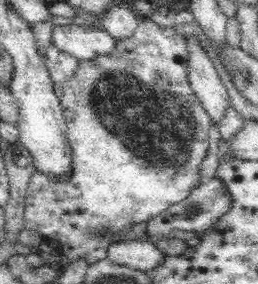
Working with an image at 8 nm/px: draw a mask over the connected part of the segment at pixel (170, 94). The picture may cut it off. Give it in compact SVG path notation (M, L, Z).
M140 16L133 34L129 35L129 38L120 40L110 54L93 58L92 60L80 61L74 71L74 76L71 79L67 79L66 82L55 84L54 92L63 106L64 116L67 120L69 143L73 149L72 177L68 181L61 182L55 181L51 177L45 177L45 175L37 171L31 175L25 196L23 227L35 230L44 238L58 240L60 244L58 252L63 255L65 262L73 262L75 258L81 256L89 264L93 264L106 258L107 246L112 243L109 239L101 237L101 235L95 235L93 233L95 228L121 230L127 225L133 226L147 222L153 216L157 216L160 212L167 210L169 206L185 200L190 191L202 182L199 165L203 158L207 156L209 130L212 126L212 120L189 85L186 74L186 44L184 36L176 33L173 28L161 28L149 17Z

